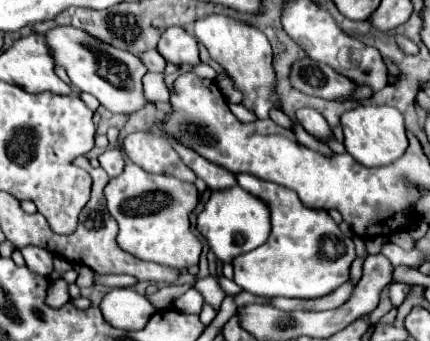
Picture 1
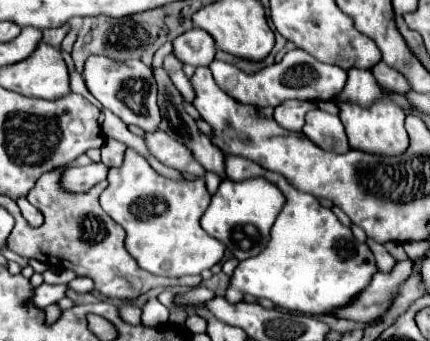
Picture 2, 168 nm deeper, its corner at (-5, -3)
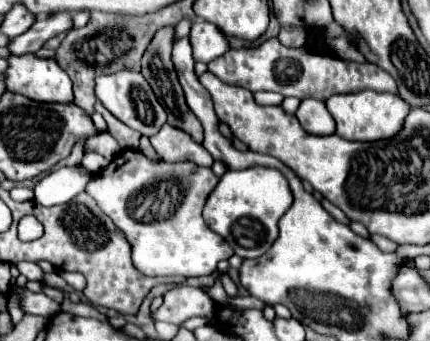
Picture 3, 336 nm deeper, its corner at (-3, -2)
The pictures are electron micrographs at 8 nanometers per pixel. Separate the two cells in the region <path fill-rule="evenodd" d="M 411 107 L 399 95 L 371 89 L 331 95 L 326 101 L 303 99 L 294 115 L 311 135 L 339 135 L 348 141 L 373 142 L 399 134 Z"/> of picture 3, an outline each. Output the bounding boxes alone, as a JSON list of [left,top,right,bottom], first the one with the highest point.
[[324,89,411,142],[294,99,336,135]]

